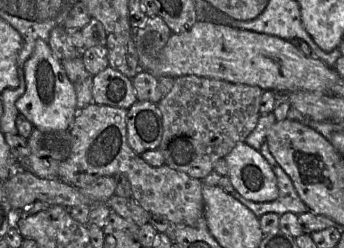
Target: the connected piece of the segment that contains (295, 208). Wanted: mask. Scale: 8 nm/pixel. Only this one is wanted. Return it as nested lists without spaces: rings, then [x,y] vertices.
[[[266,140],[262,143],[259,152],[269,163],[277,178],[279,189],[278,197],[270,202],[253,202],[242,197],[236,190],[232,191],[231,195],[250,209],[257,217],[266,213],[277,213],[278,215],[282,215],[284,213],[291,212],[299,215],[309,211],[306,204],[299,197],[290,177],[285,173],[270,153]]]

